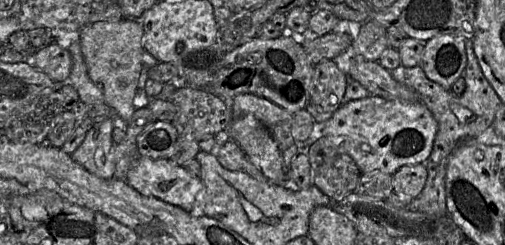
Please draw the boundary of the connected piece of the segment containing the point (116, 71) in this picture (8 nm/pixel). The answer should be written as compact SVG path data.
M138 18L104 21L85 25L79 32L79 44L91 81L104 95L105 103L125 122L136 110L148 107L151 100L144 86L151 67L159 63L143 47L143 29Z

